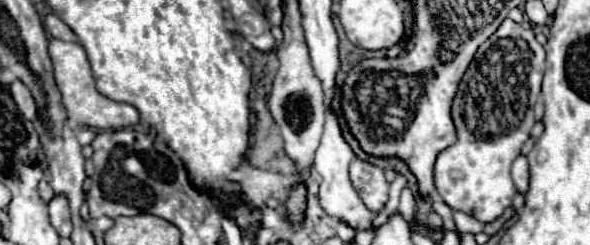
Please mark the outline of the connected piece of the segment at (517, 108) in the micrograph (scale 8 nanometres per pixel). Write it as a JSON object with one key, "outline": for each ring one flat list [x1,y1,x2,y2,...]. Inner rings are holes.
{"outline":[[511,18,479,46,451,106,459,140,445,148,435,162,435,188,453,210,467,212,487,224,511,206,517,192,511,180,511,164,521,154,521,146,535,124,533,106,541,94,543,74,545,48,537,42,533,30,525,30],[509,70,519,90,509,90]]}

